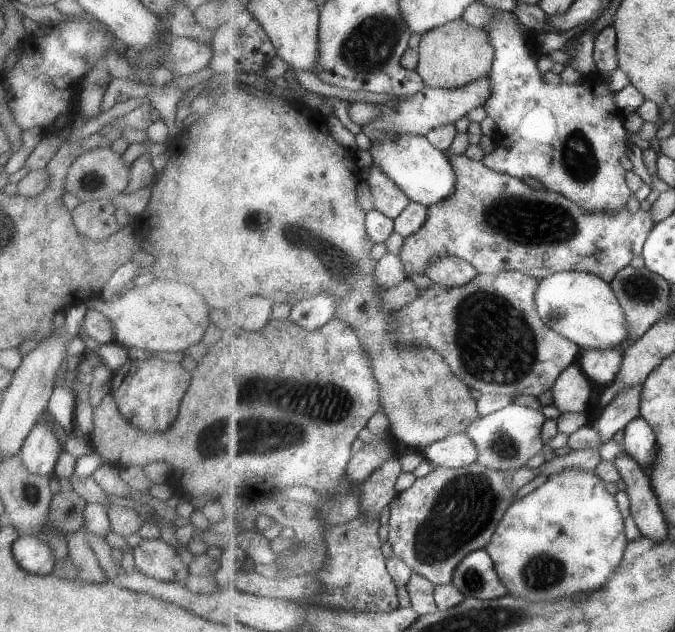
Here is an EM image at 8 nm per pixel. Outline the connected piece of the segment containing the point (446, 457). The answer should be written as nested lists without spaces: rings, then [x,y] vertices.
[[[467,433],[438,440],[423,450],[424,456],[437,467],[459,468],[476,461],[478,450]]]

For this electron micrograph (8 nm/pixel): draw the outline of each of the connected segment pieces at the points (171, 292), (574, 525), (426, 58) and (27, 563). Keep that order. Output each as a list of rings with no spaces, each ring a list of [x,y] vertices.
[[[157,279],[137,287],[113,300],[98,303],[98,298],[86,301],[87,308],[103,313],[113,326],[115,340],[138,352],[194,352],[200,350],[205,328],[209,326],[208,304],[199,294],[179,281]]]
[[[563,469],[560,473],[553,473],[547,480],[534,491],[521,497],[518,501],[514,502],[507,512],[503,515],[502,521],[499,523],[494,537],[491,539],[489,545],[486,546],[487,552],[495,561],[496,569],[502,581],[506,584],[508,592],[516,597],[527,598],[527,600],[541,600],[551,602],[559,600],[559,598],[569,598],[575,596],[579,592],[591,592],[603,586],[610,578],[613,577],[614,570],[619,566],[622,561],[627,543],[630,541],[625,536],[625,522],[622,510],[618,505],[618,500],[615,494],[609,494],[605,488],[607,482],[593,470],[577,470],[577,469]]]
[[[462,16],[427,31],[421,36],[417,49],[420,63],[416,71],[427,86],[444,89],[456,89],[491,74],[496,51],[490,34],[483,27],[468,23]]]
[[[18,535],[12,542],[11,552],[17,564],[31,574],[46,575],[52,572],[55,562],[53,551],[39,537]]]

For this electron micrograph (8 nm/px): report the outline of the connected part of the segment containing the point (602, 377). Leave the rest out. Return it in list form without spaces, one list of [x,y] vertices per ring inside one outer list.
[[[586,349],[579,363],[591,382],[608,387],[613,384],[622,369],[624,354],[619,349]]]

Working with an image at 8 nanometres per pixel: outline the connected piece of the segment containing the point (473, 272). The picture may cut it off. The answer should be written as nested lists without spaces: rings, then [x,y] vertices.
[[[457,257],[434,259],[430,268],[425,272],[433,282],[448,289],[469,284],[479,273],[473,264]]]

